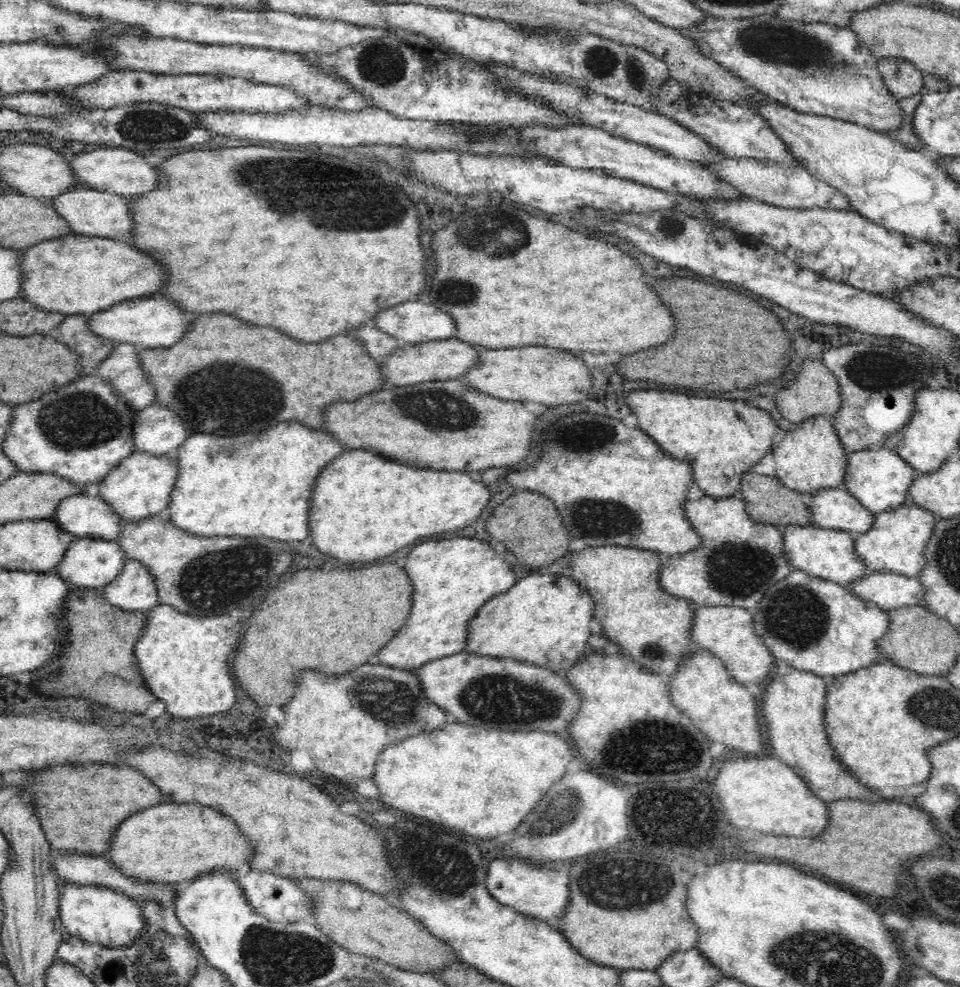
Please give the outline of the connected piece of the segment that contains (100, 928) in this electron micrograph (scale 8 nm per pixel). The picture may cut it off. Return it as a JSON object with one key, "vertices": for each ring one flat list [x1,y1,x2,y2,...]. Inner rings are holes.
{"vertices":[[65,880,59,883,57,895,60,922,63,929,74,938,116,948,130,944,143,929,140,907,132,896,120,889,102,885,80,885]]}

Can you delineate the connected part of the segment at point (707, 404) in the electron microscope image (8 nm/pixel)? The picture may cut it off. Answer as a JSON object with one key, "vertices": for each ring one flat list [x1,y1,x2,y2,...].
{"vertices":[[638,390,628,394,628,406,638,419,639,428,648,433,660,448,674,458,692,464,693,482,710,497,733,496,740,491,743,475,750,472,781,437,774,418,742,400,716,400,716,398,690,398,684,394,660,392,660,390]]}

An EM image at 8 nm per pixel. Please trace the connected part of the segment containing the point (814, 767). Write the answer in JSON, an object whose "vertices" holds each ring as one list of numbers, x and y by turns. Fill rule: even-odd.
{"vertices":[[792,670,784,675,775,673,763,688,761,713,767,722,771,755,791,766,817,798,832,804,844,800,877,802,879,797,842,764,832,747,826,724,827,686,821,676,808,671]]}

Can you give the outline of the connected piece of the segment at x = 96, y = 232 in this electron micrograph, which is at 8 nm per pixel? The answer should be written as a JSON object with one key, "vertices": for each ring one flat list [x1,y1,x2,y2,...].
{"vertices":[[79,187,76,191,60,194,50,200,64,220,68,221,72,233,90,237,104,237,128,240,132,235,134,218,132,218,132,198,116,193,97,191,92,188]]}

